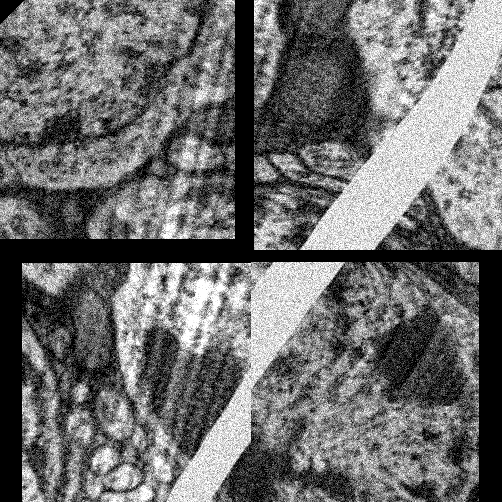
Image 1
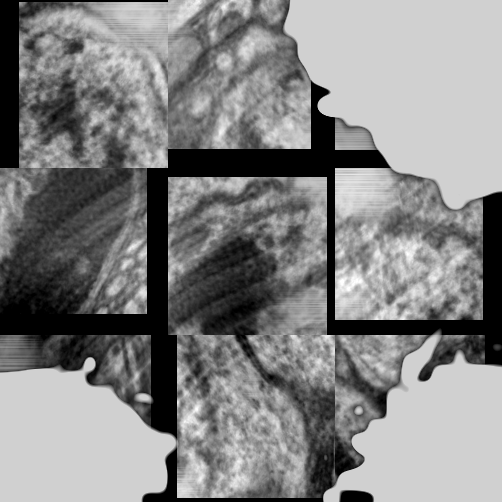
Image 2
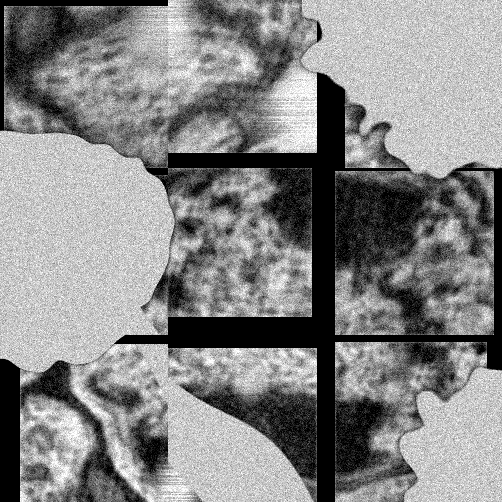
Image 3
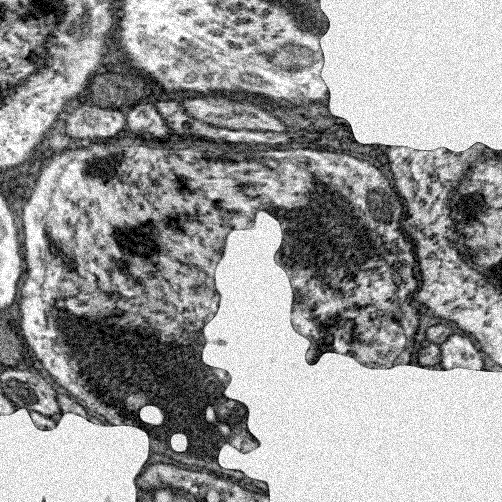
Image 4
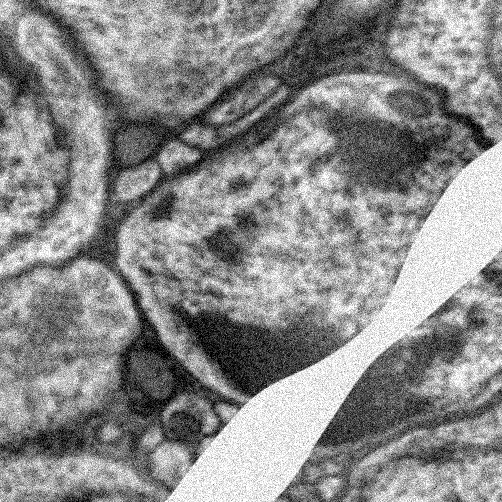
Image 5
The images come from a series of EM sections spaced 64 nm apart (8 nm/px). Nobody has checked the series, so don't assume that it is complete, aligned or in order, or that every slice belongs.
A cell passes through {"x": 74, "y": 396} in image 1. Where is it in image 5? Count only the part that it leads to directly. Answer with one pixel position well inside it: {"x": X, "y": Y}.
{"x": 151, "y": 439}

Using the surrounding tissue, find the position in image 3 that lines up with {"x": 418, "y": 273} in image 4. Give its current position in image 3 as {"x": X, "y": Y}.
{"x": 472, "y": 192}

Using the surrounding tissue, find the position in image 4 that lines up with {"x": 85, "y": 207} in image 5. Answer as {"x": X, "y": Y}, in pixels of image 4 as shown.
{"x": 20, "y": 119}

